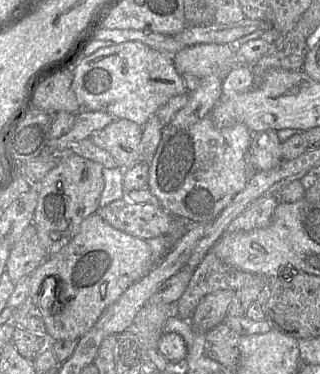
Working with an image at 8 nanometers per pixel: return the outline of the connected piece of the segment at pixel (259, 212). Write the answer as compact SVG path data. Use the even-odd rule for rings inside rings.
M264 195L257 198L229 224L225 233L250 231L267 226L279 202L280 199L275 195Z

